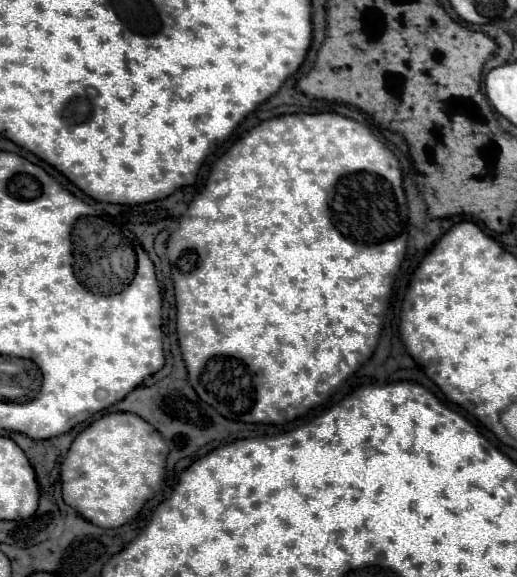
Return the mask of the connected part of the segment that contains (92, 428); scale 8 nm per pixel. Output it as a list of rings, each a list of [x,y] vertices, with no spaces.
[[[108,413],[90,423],[72,441],[60,473],[64,501],[98,527],[120,527],[128,523],[158,489],[166,457],[168,445],[150,423],[134,413]]]

